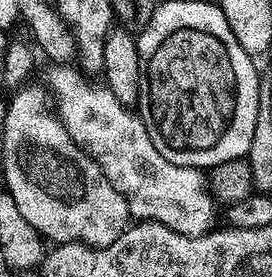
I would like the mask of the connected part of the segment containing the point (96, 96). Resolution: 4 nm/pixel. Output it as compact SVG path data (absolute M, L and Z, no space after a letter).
M56 63L51 68L47 88L50 93L52 88L56 96L55 116L66 127L70 139L95 159L106 179L124 196L129 218L157 221L187 237L202 237L209 232L213 228L214 198L205 174L199 169L178 167L178 163L158 155L143 119L129 106L118 103L106 87L90 85L79 68L68 63Z

